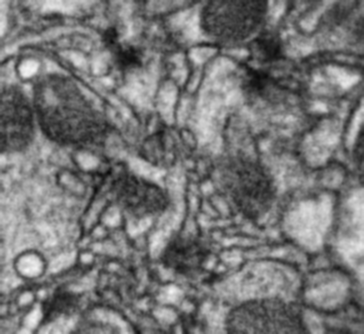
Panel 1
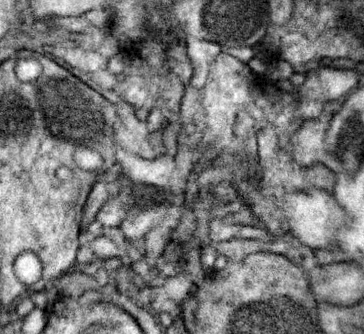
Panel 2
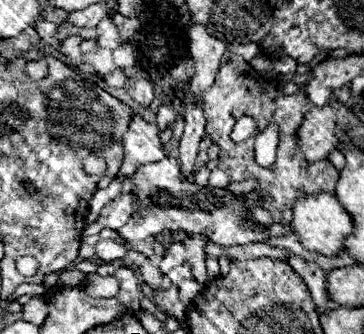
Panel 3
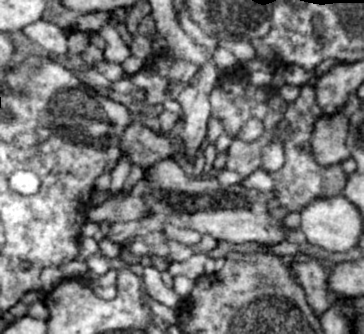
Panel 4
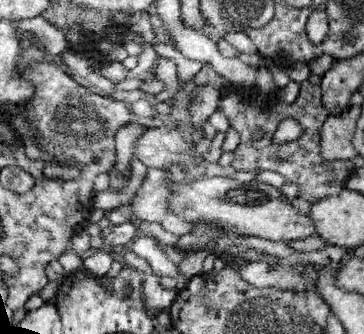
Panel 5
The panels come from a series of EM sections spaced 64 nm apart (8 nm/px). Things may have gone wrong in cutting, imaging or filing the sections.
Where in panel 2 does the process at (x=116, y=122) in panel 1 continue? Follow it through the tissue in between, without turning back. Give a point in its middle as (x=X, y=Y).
(x=131, y=135)

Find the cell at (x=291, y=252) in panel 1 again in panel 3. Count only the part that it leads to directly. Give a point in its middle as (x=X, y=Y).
(x=316, y=280)

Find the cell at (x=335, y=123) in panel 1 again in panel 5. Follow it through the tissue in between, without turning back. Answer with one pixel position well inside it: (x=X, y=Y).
(x=336, y=135)

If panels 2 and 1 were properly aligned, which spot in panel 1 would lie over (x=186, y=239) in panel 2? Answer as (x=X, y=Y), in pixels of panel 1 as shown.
(x=188, y=245)

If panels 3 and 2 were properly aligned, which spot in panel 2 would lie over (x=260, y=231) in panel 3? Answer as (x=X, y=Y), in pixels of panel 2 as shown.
(x=259, y=227)

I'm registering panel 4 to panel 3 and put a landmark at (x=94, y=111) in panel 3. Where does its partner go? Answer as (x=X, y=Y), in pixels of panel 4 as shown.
(x=88, y=111)

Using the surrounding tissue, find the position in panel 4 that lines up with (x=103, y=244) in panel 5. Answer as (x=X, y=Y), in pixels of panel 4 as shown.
(x=97, y=243)

